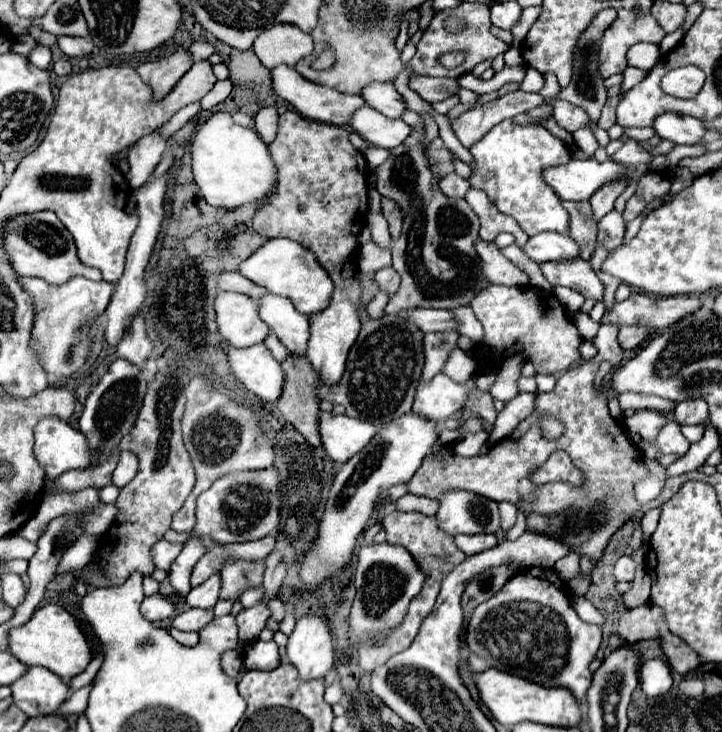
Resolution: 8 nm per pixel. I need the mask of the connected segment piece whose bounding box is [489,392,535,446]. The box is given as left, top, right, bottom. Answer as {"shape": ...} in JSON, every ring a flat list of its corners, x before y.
{"shape":[[521,392,519,396,515,396,505,404,505,408,497,414,493,432,489,434,489,446,507,438,515,430,515,426,533,412,533,400,535,400,535,394]]}

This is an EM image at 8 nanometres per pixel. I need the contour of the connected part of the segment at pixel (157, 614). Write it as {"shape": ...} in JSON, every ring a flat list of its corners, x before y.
{"shape":[[157,592,157,594,147,596,147,598,143,600,141,612,143,612,143,616,145,616,147,620,165,620,165,618,173,616,175,604,173,604,169,598,165,598,165,596,161,596,161,594]]}

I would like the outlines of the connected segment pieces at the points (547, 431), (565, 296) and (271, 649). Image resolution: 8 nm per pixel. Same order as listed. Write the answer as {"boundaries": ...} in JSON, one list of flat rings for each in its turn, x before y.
{"boundaries":[[[545,415,541,419,541,429,547,439,555,440,561,436,564,426,560,422,557,422,557,420,553,420,553,417]],[[555,288,553,294,567,306,569,312,577,312,583,306,583,302,585,302,585,298,581,294,577,294,577,292,569,290,569,288]],[[255,642,255,646,251,646,251,650,247,650,247,654,243,654,243,666,247,670,275,670,279,666,277,662,277,644,271,642]]]}

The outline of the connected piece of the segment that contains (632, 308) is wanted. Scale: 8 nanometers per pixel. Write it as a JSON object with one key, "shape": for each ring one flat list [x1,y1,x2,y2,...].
{"shape":[[631,294,623,302,615,302,615,306,605,312,601,322,611,322,617,326,649,326,649,328,665,328,675,324,679,318,693,314,703,306,701,298,691,296,649,296,649,294]]}

